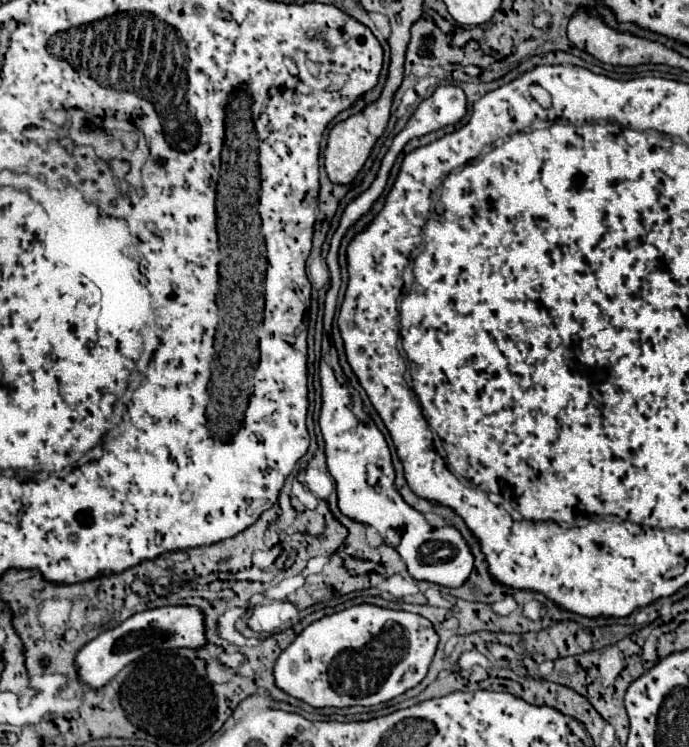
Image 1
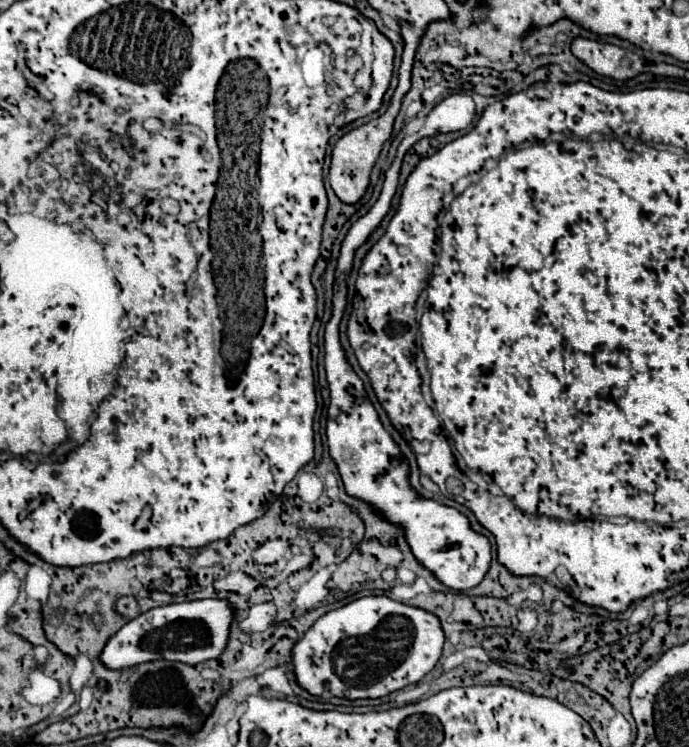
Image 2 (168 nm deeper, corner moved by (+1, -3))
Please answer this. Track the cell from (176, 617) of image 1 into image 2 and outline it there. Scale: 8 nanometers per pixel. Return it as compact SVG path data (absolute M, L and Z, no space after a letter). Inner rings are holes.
M200 599L156 607L128 621L114 637L110 637L100 659L108 669L134 667L156 659L180 661L188 665L216 659L226 649L232 619L234 609L226 599Z

